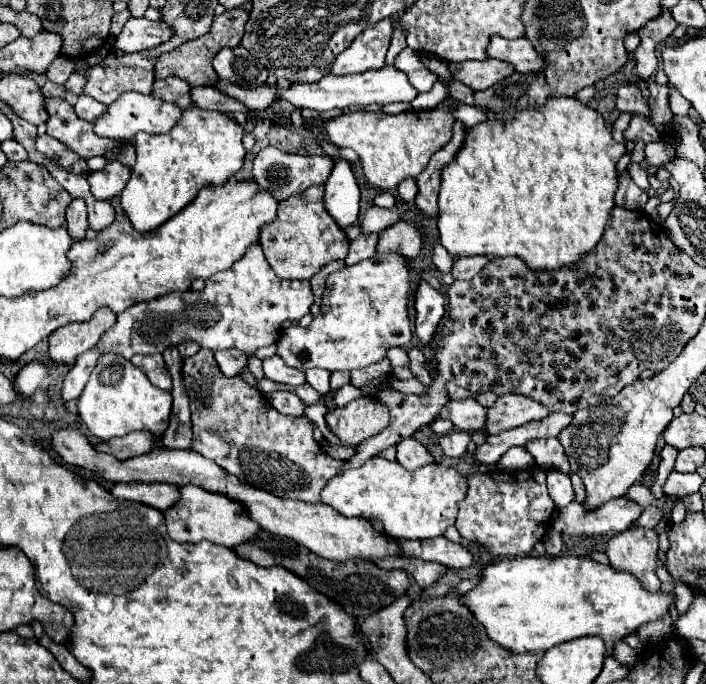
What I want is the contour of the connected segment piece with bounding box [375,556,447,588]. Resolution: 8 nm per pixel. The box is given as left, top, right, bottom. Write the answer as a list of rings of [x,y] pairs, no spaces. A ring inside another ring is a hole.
[[[385,558],[383,562],[377,560],[375,562],[377,566],[381,568],[387,568],[387,570],[403,570],[403,572],[409,572],[409,576],[421,586],[421,588],[429,588],[431,584],[435,584],[445,572],[447,568],[441,566],[441,564],[435,564],[435,562],[423,562],[423,560],[417,560],[417,558]]]

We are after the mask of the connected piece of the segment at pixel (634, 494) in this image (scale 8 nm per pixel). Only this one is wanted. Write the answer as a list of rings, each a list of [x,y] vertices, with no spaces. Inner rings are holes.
[[[633,484],[633,488],[629,488],[629,492],[625,494],[625,498],[627,500],[633,500],[635,504],[639,504],[639,506],[643,506],[643,508],[647,508],[647,506],[651,506],[651,504],[655,504],[655,506],[659,506],[663,512],[667,510],[667,506],[665,506],[665,498],[663,500],[655,500],[653,498],[653,494],[651,494],[651,490],[649,488],[645,488],[643,484]]]

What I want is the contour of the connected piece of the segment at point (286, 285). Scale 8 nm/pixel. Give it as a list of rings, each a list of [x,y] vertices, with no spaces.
[[[253,244],[245,256],[237,260],[229,270],[207,278],[203,292],[173,292],[151,302],[135,304],[129,310],[117,314],[117,324],[101,338],[97,348],[81,354],[75,360],[73,368],[67,372],[61,388],[61,398],[63,402],[69,402],[81,396],[97,358],[105,350],[123,354],[129,360],[133,354],[161,354],[169,344],[195,340],[213,352],[239,348],[247,354],[253,354],[257,348],[279,340],[281,324],[285,320],[299,322],[309,312],[311,304],[311,284],[303,280],[279,278],[267,264],[261,246]]]

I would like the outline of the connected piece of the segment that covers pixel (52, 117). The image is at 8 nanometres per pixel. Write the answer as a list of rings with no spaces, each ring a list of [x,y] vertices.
[[[45,98],[45,108],[49,112],[47,134],[65,142],[73,152],[83,158],[103,156],[103,152],[119,152],[125,142],[101,138],[93,132],[93,124],[79,120],[73,106],[63,98]]]

